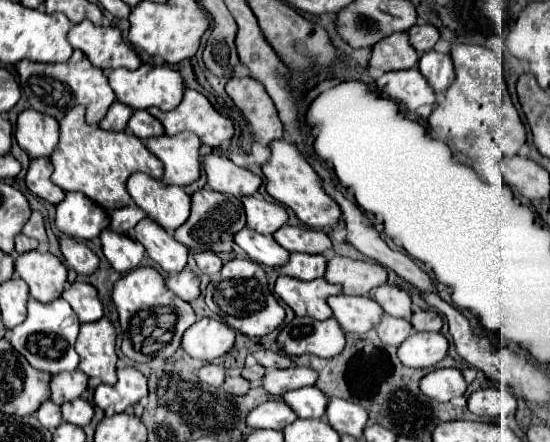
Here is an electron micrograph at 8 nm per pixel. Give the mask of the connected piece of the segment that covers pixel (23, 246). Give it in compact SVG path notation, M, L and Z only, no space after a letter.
M18 234L16 236L16 254L24 254L24 252L30 252L30 250L36 250L38 248L38 242L24 236L24 234Z

